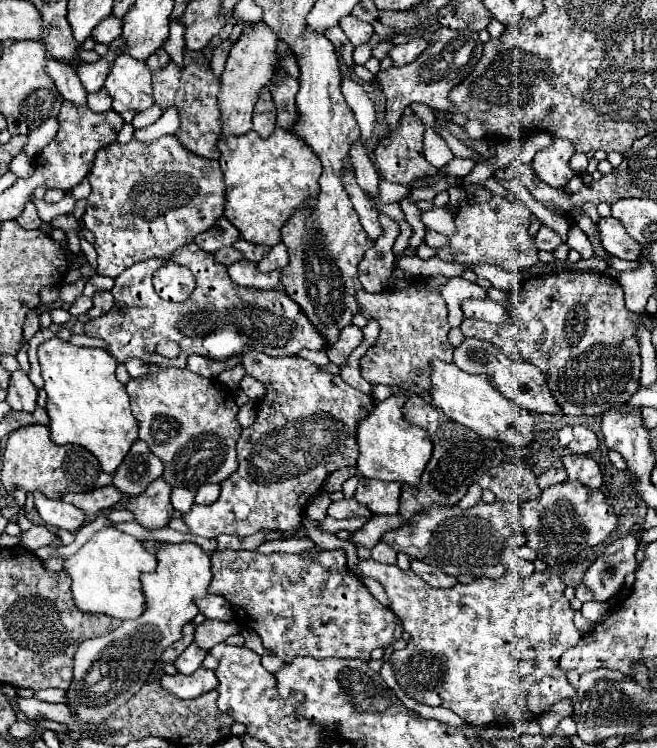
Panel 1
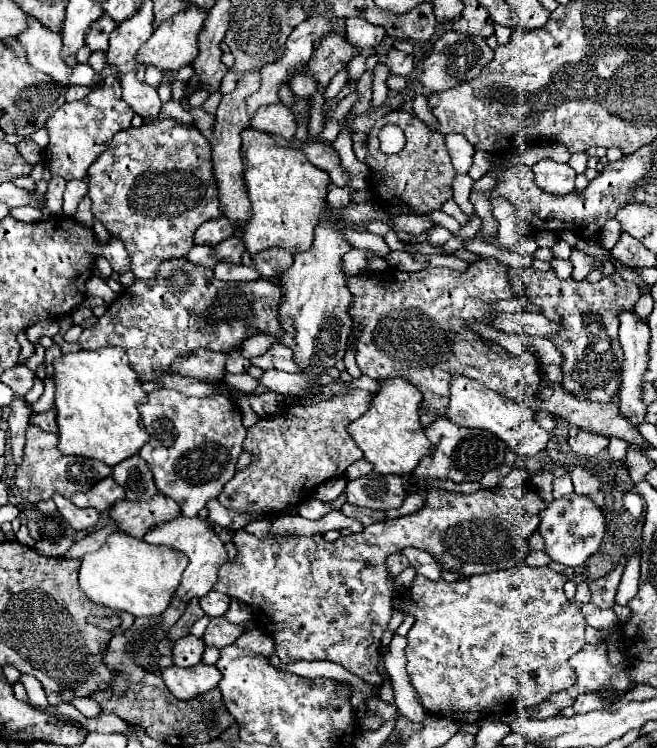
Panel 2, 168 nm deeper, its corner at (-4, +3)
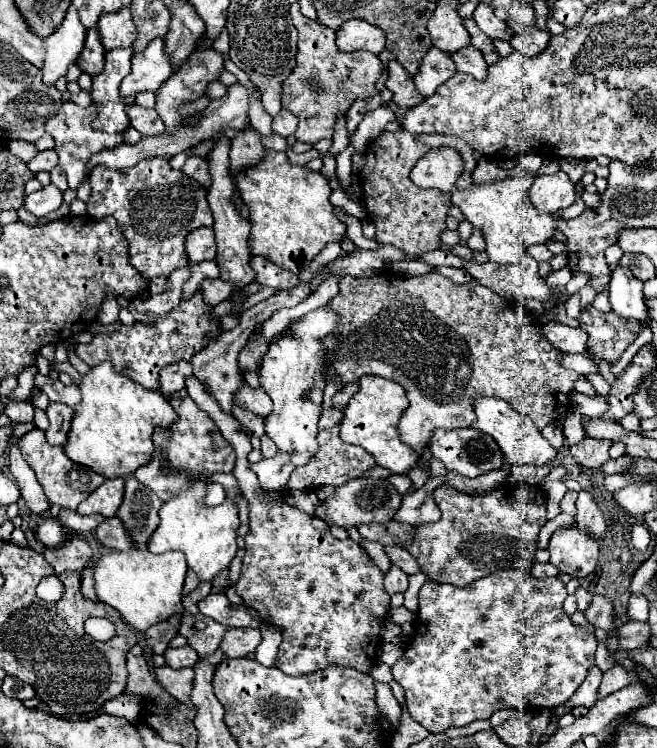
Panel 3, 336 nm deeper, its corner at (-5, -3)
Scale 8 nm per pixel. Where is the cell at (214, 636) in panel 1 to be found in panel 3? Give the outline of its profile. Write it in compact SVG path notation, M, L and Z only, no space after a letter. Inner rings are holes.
M229 628L221 642L227 658L243 658L261 644L261 632L257 628Z

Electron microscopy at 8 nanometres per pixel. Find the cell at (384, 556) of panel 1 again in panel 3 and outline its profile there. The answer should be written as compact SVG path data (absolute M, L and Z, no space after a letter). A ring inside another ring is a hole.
M391 566L389 574L383 578L383 588L387 590L387 594L395 594L395 592L405 592L409 586L407 582L407 574L403 570L397 570L395 566Z

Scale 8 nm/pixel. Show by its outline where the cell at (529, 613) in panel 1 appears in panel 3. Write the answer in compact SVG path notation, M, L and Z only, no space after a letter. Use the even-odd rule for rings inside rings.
M497 570L495 574L489 574L485 578L475 580L473 584L465 588L455 588L451 584L435 584L435 582L425 582L423 588L419 590L419 610L417 618L413 624L413 636L411 642L399 658L399 662L393 666L393 678L405 688L405 698L407 698L407 708L409 714L415 722L419 722L423 728L429 732L445 732L449 728L461 728L469 726L473 720L487 720L491 718L493 712L503 710L503 708L517 708L517 710L537 710L537 708L557 708L563 702L575 694L575 690L583 684L583 678L587 678L587 670L595 666L595 650L597 650L597 640L593 634L585 634L581 628L573 626L569 616L563 612L563 600L567 598L565 584L559 578L533 578L531 574L523 570Z

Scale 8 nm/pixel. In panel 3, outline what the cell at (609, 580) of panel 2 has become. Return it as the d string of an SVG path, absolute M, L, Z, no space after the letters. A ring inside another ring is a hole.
M593 596L593 602L585 610L585 616L595 628L601 628L605 632L611 632L615 628L615 624L613 624L613 606L611 606L611 602L607 602L605 596Z

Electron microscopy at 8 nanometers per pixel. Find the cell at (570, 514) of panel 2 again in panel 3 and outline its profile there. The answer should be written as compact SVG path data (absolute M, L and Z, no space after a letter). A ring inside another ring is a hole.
M577 526L559 528L549 540L551 564L573 578L585 578L595 570L601 544L585 536Z

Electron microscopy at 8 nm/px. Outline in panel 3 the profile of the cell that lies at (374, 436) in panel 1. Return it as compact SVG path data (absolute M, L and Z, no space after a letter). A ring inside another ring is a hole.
M381 376L359 378L357 384L359 384L359 392L353 394L353 398L343 410L343 420L339 424L341 440L347 444L363 446L369 454L375 456L377 466L383 466L393 474L407 474L417 462L417 452L407 444L403 444L397 432L397 422L409 406L405 388L399 386L395 380L381 378Z

